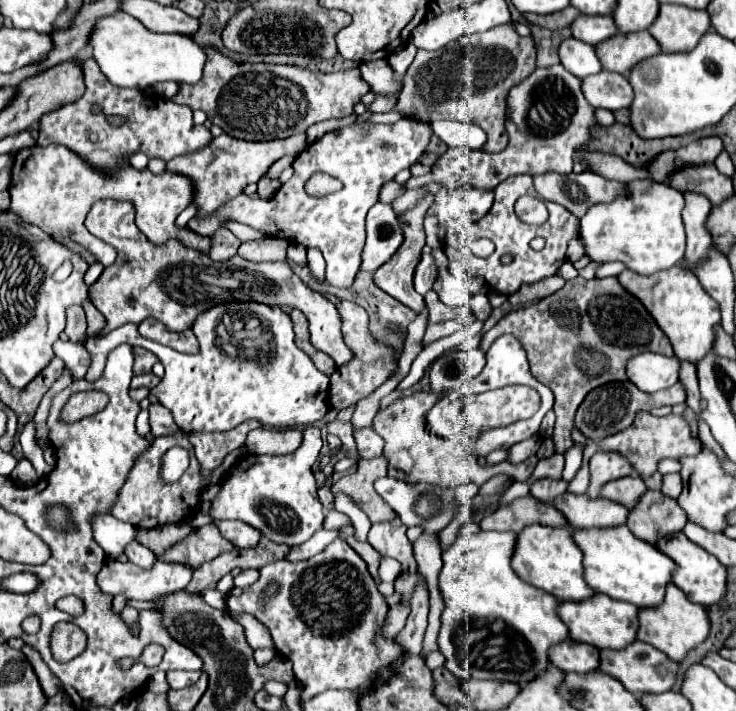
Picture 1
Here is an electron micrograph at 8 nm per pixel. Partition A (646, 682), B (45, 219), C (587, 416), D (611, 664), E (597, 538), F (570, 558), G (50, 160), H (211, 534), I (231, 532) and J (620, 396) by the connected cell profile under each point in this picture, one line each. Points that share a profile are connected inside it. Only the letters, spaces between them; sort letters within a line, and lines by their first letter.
A D
B G
C J
E
F
H
I

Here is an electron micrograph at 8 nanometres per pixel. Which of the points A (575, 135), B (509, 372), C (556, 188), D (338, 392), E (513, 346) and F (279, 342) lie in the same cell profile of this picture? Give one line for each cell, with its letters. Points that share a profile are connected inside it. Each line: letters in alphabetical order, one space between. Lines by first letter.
A
B E
C
D
F

